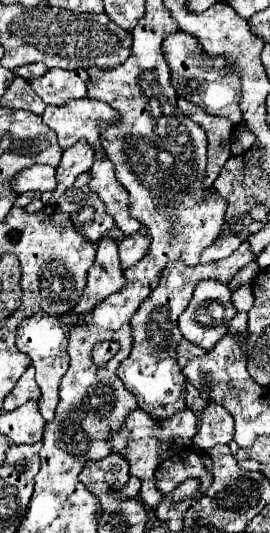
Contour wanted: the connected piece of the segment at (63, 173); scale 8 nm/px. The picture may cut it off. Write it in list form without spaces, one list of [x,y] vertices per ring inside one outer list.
[[[78,140],[74,146],[66,148],[60,160],[60,166],[56,168],[56,189],[44,192],[41,201],[44,205],[55,205],[58,198],[75,182],[82,172],[88,172],[94,162],[94,148],[86,140]]]

